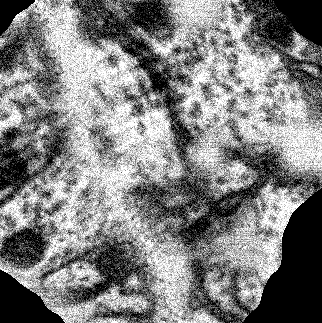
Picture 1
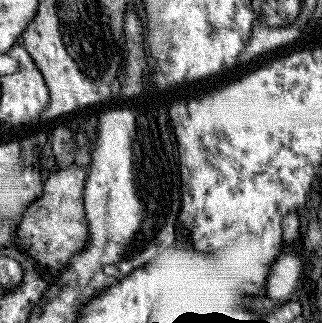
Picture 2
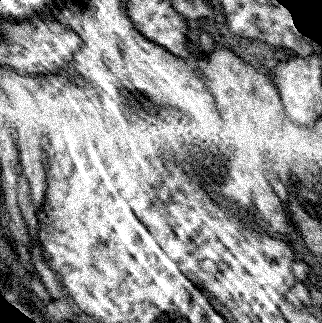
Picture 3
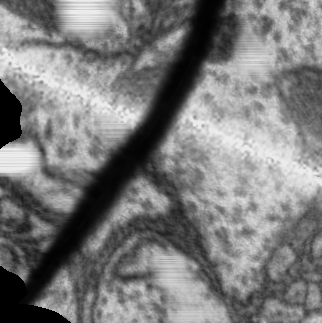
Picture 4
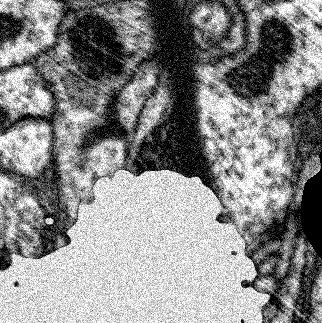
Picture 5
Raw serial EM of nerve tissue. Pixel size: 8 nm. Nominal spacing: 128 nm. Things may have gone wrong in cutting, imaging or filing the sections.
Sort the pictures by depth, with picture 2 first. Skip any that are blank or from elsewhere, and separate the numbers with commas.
2, 3, 5, 4, 1

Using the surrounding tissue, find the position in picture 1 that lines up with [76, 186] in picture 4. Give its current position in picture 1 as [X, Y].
[92, 254]

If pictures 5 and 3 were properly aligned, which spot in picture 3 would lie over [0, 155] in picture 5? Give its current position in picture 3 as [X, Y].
[299, 54]

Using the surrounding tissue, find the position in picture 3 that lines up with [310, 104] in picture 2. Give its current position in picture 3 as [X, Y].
[90, 264]

